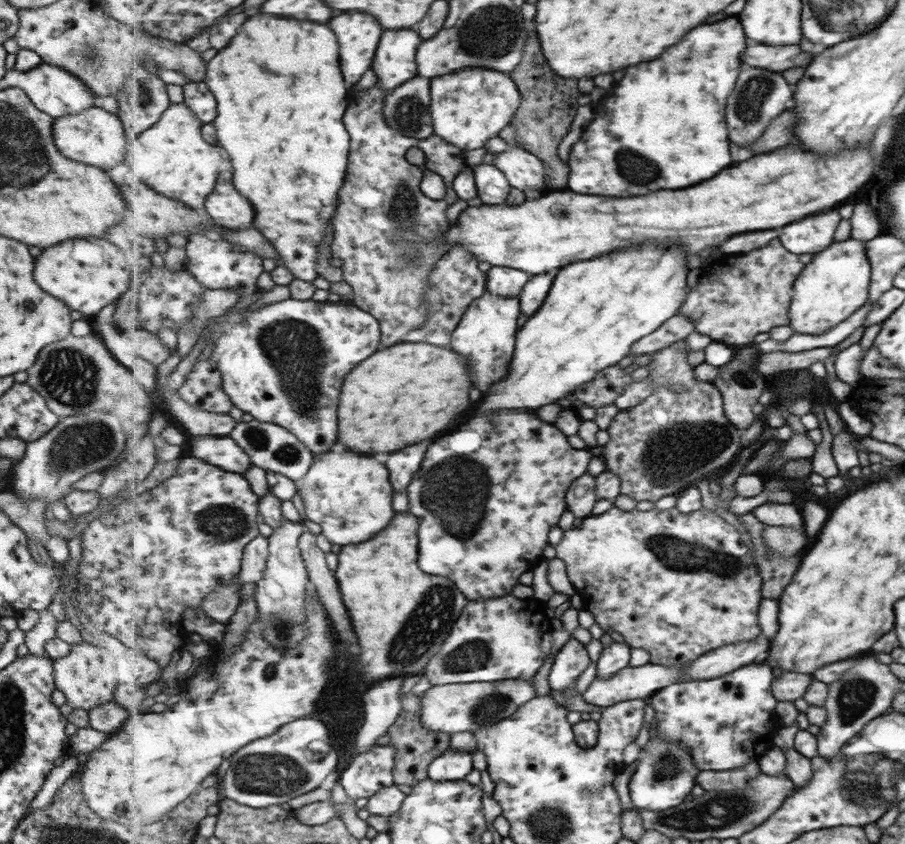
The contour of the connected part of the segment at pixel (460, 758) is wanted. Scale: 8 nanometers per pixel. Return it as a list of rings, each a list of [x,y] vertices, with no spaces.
[[[449,748],[445,754],[433,760],[428,768],[428,778],[437,782],[446,780],[462,781],[476,770],[473,768],[473,754]]]

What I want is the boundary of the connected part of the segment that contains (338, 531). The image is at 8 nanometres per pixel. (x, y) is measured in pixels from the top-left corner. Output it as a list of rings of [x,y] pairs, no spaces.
[[[335,452],[314,455],[309,472],[301,480],[300,495],[306,518],[320,525],[322,533],[344,547],[365,542],[387,529],[397,512],[393,506],[396,490],[389,482],[389,470],[373,456],[357,452]]]

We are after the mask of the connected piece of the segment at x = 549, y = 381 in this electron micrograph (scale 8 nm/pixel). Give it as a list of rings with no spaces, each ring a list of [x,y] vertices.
[[[631,246],[629,250],[615,250],[589,262],[565,266],[553,281],[543,306],[529,318],[517,335],[516,350],[511,362],[509,378],[495,384],[479,406],[479,414],[501,408],[525,408],[529,412],[565,398],[575,389],[584,388],[603,372],[629,354],[630,348],[644,336],[653,334],[667,320],[681,312],[687,300],[689,278],[688,258],[683,248],[665,246]]]

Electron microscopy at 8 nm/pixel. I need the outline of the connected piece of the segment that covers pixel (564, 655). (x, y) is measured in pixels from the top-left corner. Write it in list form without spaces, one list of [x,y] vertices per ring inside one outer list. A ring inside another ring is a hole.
[[[570,638],[560,644],[560,649],[550,663],[544,677],[553,690],[575,686],[575,682],[591,664],[587,648],[579,640]]]

